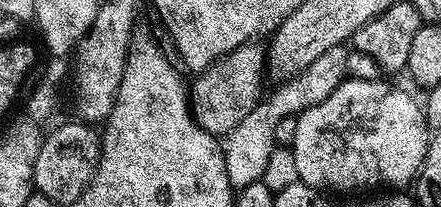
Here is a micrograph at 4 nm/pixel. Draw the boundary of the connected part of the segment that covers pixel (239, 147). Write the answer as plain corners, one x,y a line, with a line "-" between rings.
344,46
330,48
330,52
322,52
310,68
301,74
279,83
280,86
272,95
256,103
247,116
233,128
223,139
224,159
226,160
226,176
234,188
239,188
251,182
261,181
266,162
274,147
274,127
282,120
282,116
301,115
314,104
326,100
334,88
338,88
349,77
347,64
348,50

